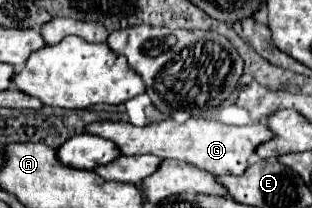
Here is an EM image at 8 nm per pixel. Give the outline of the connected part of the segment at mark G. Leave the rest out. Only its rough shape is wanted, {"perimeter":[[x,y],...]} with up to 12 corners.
{"perimeter":[[190,117],[148,127],[102,121],[86,131],[122,155],[150,153],[242,175],[274,139],[244,127]]}

